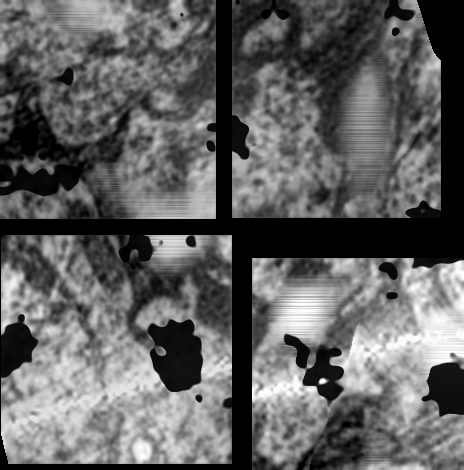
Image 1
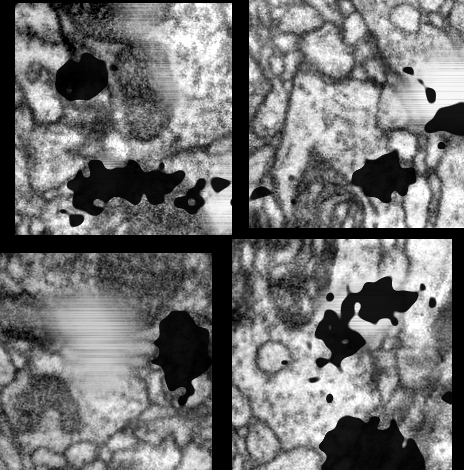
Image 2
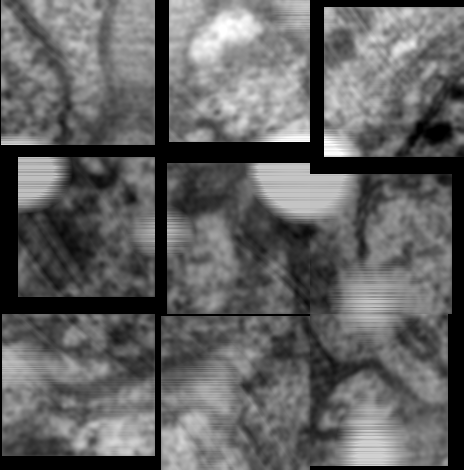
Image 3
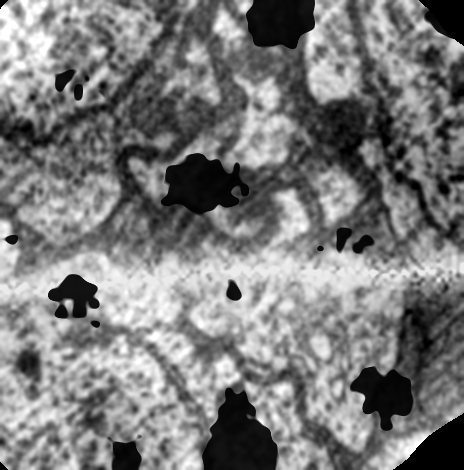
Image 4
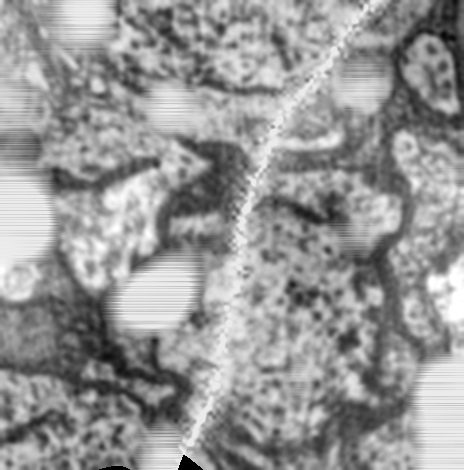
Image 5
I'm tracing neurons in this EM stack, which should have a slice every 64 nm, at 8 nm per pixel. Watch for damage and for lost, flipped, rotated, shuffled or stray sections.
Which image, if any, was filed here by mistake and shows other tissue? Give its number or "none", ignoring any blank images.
2

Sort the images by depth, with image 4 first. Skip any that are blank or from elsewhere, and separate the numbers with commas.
4, 1, 3, 5

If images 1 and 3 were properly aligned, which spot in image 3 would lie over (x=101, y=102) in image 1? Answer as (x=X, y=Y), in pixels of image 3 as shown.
(x=273, y=389)

